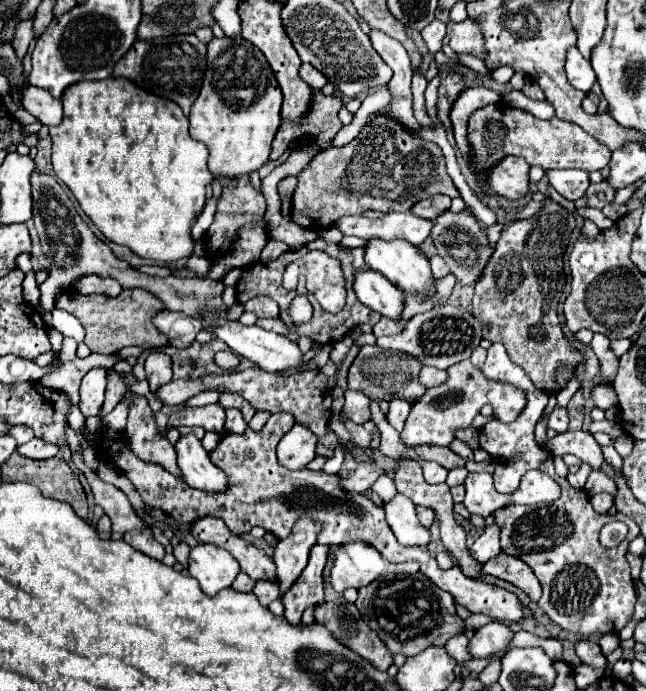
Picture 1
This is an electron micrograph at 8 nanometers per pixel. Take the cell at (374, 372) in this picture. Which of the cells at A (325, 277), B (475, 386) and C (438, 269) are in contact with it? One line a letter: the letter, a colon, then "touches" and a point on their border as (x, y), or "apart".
A: apart
B: touches (420, 396)
C: apart

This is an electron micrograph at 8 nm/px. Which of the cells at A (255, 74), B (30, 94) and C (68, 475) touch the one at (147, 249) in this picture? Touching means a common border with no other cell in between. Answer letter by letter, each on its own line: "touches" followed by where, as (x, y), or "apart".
A: touches (203, 143)
B: touches (62, 114)
C: apart

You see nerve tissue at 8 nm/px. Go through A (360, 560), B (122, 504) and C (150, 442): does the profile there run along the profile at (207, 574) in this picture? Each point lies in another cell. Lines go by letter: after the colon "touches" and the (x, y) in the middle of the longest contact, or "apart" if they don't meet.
A: apart
B: apart
C: apart

